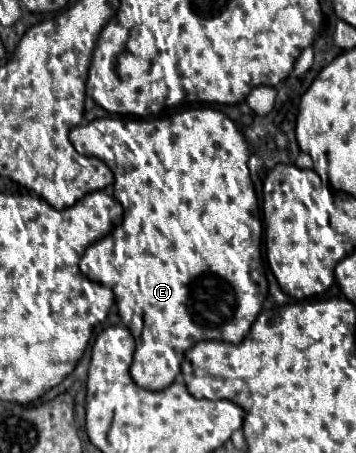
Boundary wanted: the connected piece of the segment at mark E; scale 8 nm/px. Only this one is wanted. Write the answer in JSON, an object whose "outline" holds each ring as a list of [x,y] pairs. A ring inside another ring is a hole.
{"outline":[[[207,106],[193,107],[189,110],[183,110],[183,112],[175,112],[173,116],[149,118],[149,120],[145,120],[145,118],[97,118],[85,126],[75,126],[69,132],[69,140],[79,154],[95,156],[95,158],[103,160],[113,170],[115,198],[125,208],[123,223],[85,250],[85,254],[79,262],[79,268],[89,280],[111,288],[115,294],[119,316],[121,316],[123,324],[133,332],[135,344],[137,344],[137,348],[135,348],[137,356],[133,354],[133,364],[130,367],[130,375],[133,376],[133,380],[145,390],[163,390],[181,372],[185,350],[189,346],[193,346],[195,342],[199,342],[199,340],[241,342],[245,338],[245,334],[249,334],[249,328],[255,322],[257,314],[262,311],[263,301],[268,294],[269,285],[260,251],[262,242],[260,235],[263,233],[263,226],[260,218],[255,214],[255,212],[259,213],[260,210],[258,210],[258,199],[255,196],[251,178],[249,178],[249,168],[247,168],[247,160],[249,160],[247,142],[245,142],[243,134],[237,130],[237,126],[223,112]]]}

